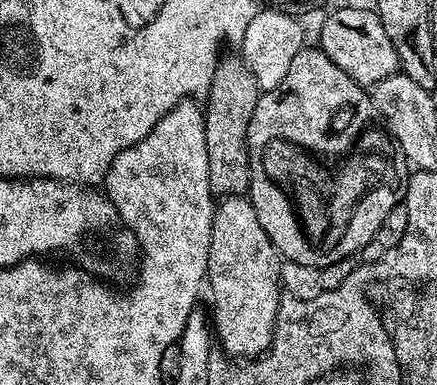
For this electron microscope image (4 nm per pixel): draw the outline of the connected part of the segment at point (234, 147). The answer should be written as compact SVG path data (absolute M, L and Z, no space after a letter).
M242 56L225 57L216 60L211 87L205 93L205 147L209 155L212 194L237 197L246 194L251 187L247 132L253 119L253 111L257 111L257 99L261 90L257 87L257 79L253 79L253 71L245 67Z

